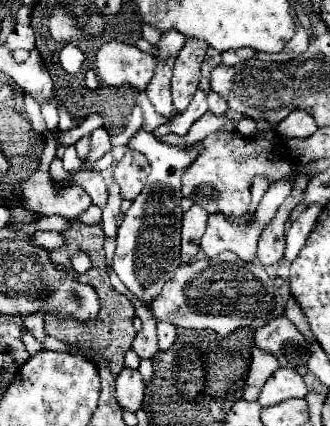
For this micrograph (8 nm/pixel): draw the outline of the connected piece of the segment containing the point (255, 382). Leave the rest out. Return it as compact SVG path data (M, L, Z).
M255 347L253 349L253 361L249 367L249 375L245 381L245 391L243 391L243 399L247 401L255 401L265 385L265 381L273 375L273 371L279 369L279 361L269 355L267 351Z

